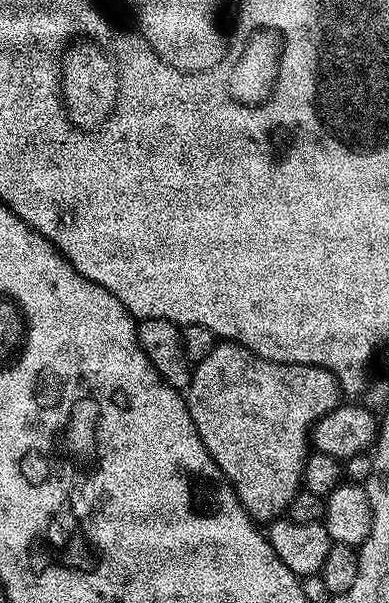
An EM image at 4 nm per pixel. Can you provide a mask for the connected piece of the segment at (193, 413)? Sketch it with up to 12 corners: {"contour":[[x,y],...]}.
{"contour":[[216,342],[185,398],[247,514],[301,489],[315,420],[340,406],[313,365]]}

